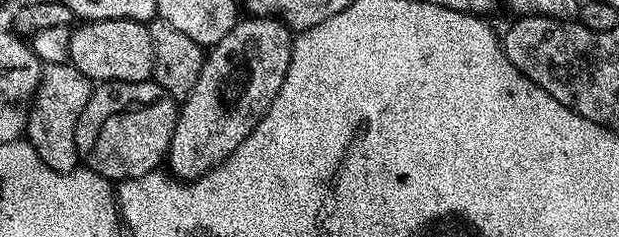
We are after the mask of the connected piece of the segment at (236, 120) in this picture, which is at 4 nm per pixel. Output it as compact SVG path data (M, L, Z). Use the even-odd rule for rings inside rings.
M245 18L219 43L208 49L205 65L199 74L199 82L191 94L180 105L177 113L175 134L169 143L167 168L178 181L190 182L206 176L213 168L218 168L229 155L249 136L249 130L261 121L263 114L271 106L275 94L283 86L287 66L291 63L294 37L288 28L278 20L268 18Z

